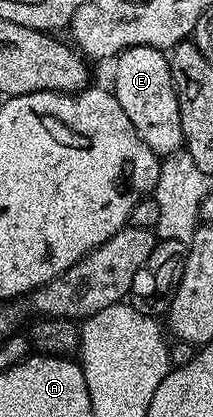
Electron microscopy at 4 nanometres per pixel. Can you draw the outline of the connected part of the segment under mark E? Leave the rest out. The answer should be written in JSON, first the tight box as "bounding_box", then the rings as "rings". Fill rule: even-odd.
{"bounding_box":[112,47,183,155],"rings":[[[128,47],[123,53],[113,58],[114,65],[114,86],[112,92],[120,107],[124,107],[124,115],[132,119],[132,127],[152,147],[152,151],[159,155],[169,155],[179,152],[183,148],[182,128],[180,127],[180,107],[176,99],[176,87],[172,83],[170,74],[170,58],[163,50],[156,47]]]}

